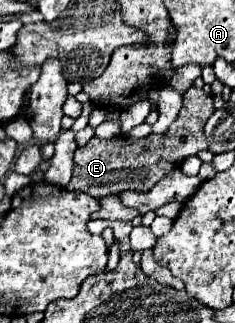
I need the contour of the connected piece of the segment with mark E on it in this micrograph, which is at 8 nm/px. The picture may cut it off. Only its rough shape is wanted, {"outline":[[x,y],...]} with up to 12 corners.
{"outline":[[184,94],[166,134],[134,144],[94,136],[74,152],[68,190],[94,198],[150,190],[184,158],[208,150],[214,112]]}

